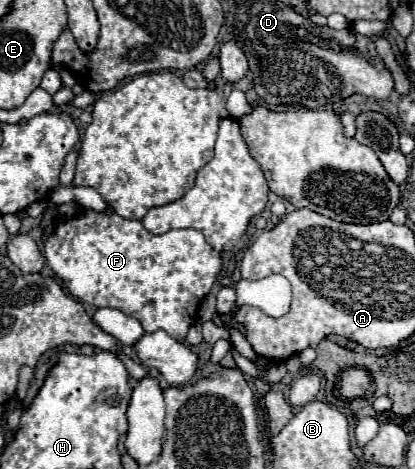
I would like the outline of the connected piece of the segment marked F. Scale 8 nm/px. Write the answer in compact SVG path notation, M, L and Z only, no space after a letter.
M83 209L79 215L75 215L73 219L67 219L67 221L61 221L55 229L55 233L47 239L45 243L45 257L47 257L47 265L53 269L53 273L61 279L63 287L79 301L85 301L89 305L95 305L95 307L113 307L113 309L119 309L123 311L125 315L131 315L135 317L137 321L141 321L143 329L147 333L153 333L157 329L163 329L167 331L173 339L177 341L185 341L187 337L187 331L189 327L195 323L195 317L197 317L197 309L199 309L199 303L203 301L203 297L211 291L219 271L221 271L221 255L205 241L203 233L197 231L197 229L173 229L173 231L167 231L163 235L153 235L149 231L145 231L145 227L141 225L141 221L129 221L129 219L123 219L115 213L97 213L93 209Z

